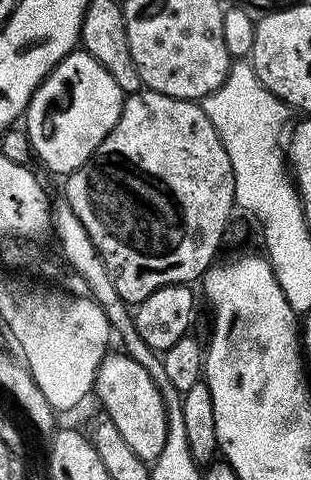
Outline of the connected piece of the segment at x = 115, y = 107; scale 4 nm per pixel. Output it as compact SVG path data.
M83 48L73 50L43 78L40 87L32 94L26 111L26 129L28 139L32 141L33 155L38 162L40 158L41 164L52 174L73 174L78 168L82 168L82 164L92 159L98 144L102 144L114 124L118 124L125 97L124 90L118 88L114 76L110 76L110 72L106 72L106 68L102 68L102 64L94 60L94 56L87 54Z

